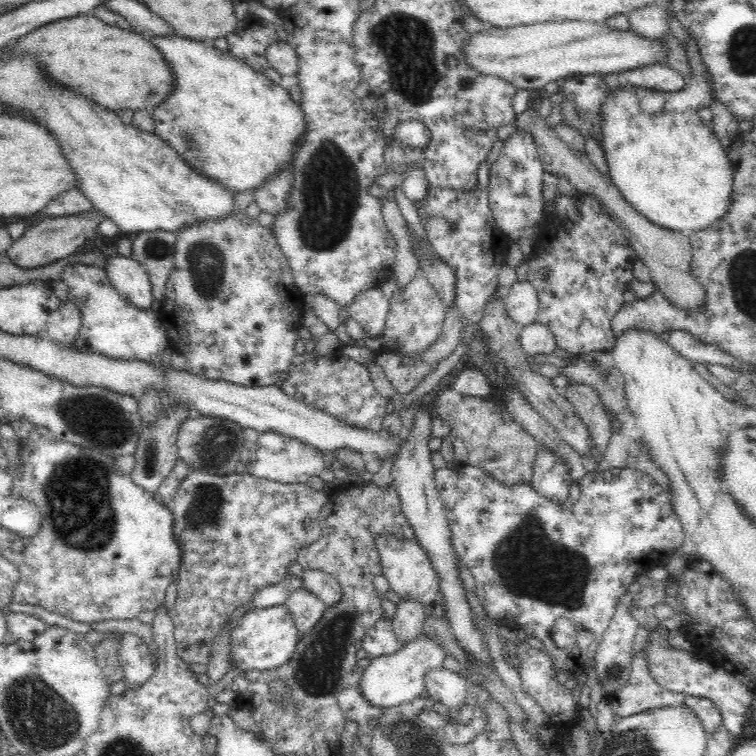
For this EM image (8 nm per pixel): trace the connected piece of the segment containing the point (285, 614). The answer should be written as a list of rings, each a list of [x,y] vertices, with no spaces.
[[[284,605],[248,611],[238,619],[231,632],[231,657],[241,673],[252,670],[266,671],[279,668],[290,661],[302,636],[298,626]]]

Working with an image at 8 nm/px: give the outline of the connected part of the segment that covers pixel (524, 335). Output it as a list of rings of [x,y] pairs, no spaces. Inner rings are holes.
[[[532,322],[520,326],[519,341],[521,349],[527,356],[551,354],[556,350],[557,342],[550,328],[541,322]]]

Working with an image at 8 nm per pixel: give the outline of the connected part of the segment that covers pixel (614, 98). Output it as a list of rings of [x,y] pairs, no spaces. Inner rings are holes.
[[[688,35],[688,40],[685,51],[692,66],[691,77],[682,90],[668,95],[668,114],[662,111],[661,115],[649,115],[643,111],[638,88],[625,83],[603,100],[601,108],[601,146],[613,184],[641,216],[681,234],[702,232],[718,224],[729,212],[734,190],[728,153],[711,126],[703,124],[696,115],[698,109],[710,106],[714,95],[692,35]]]

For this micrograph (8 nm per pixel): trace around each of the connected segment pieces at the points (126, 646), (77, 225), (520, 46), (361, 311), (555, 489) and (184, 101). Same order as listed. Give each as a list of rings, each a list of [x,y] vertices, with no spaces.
[[[132,632],[123,634],[120,644],[120,665],[123,677],[133,686],[146,684],[156,672],[155,662],[151,660],[147,645]]]
[[[95,210],[90,214],[80,214],[80,216],[50,217],[48,220],[42,220],[40,224],[30,226],[22,237],[13,241],[4,251],[4,255],[8,261],[12,261],[12,265],[16,264],[16,267],[24,270],[46,267],[50,263],[74,254],[86,240],[94,238],[102,218],[102,215]]]
[[[564,21],[552,22],[552,24],[536,23],[520,25],[518,27],[498,28],[489,26],[488,29],[475,35],[470,35],[463,46],[465,59],[472,68],[484,74],[499,76],[508,82],[515,84],[517,88],[527,89],[529,92],[537,88],[543,88],[552,82],[559,82],[567,77],[578,74],[614,74],[632,68],[640,68],[652,62],[663,63],[666,60],[668,50],[660,41],[648,41],[632,29],[629,31],[614,30],[606,24],[592,24],[589,22]]]
[[[380,286],[358,292],[354,301],[347,306],[349,318],[360,323],[365,336],[374,338],[382,332],[386,314],[388,314],[389,300],[386,299]]]
[[[544,447],[537,450],[533,477],[533,489],[544,498],[560,503],[566,502],[568,488],[572,484],[566,465]]]
[[[166,34],[162,38],[154,36],[150,40],[170,64],[174,76],[168,100],[154,106],[153,132],[171,145],[194,171],[218,181],[237,194],[245,190],[256,191],[267,177],[275,176],[281,169],[290,170],[294,144],[304,134],[304,113],[287,90],[250,68],[242,59],[232,56],[228,50],[209,48],[204,41],[176,34]]]

